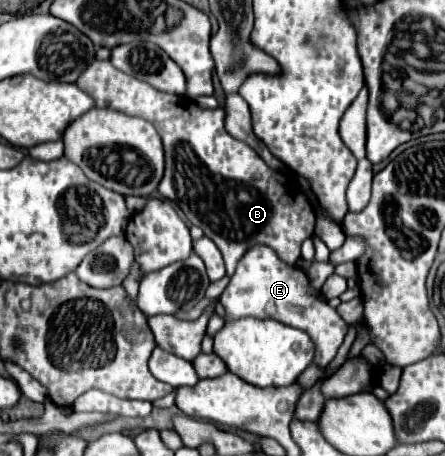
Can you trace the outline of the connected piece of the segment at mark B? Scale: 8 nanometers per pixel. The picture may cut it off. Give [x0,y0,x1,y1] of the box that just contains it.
[76,60,314,276]

